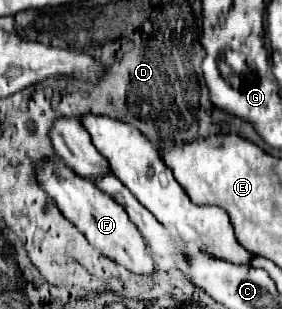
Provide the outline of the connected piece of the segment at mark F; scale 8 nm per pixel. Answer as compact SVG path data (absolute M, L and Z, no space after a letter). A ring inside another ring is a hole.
M55 158L55 162L39 162L35 178L39 178L39 186L43 186L43 192L49 194L53 202L57 202L59 212L71 224L75 224L81 234L85 234L93 248L107 254L133 274L151 274L155 270L155 260L151 254L147 254L145 242L135 224L129 220L123 206L119 206L111 196L95 188L93 182L87 182L87 178L79 178L79 174L75 174L69 166L63 166L61 158Z

